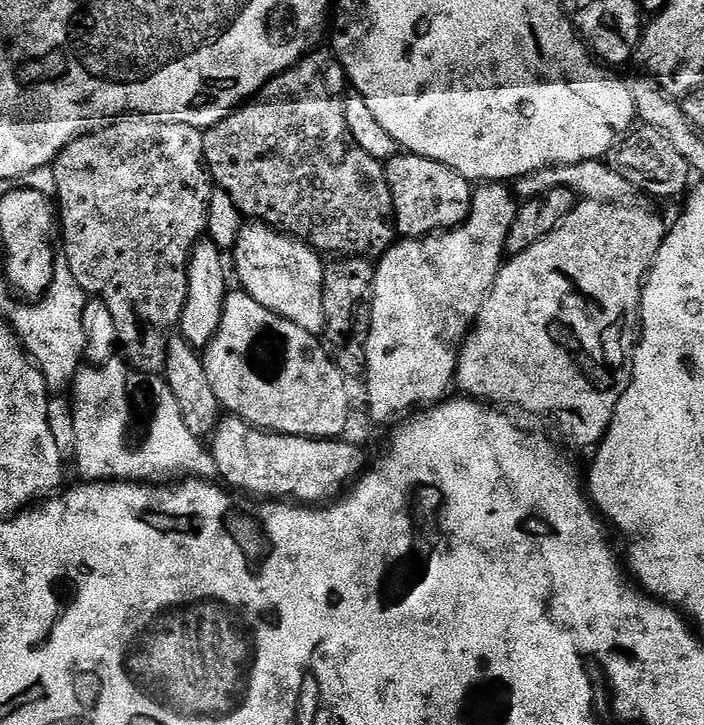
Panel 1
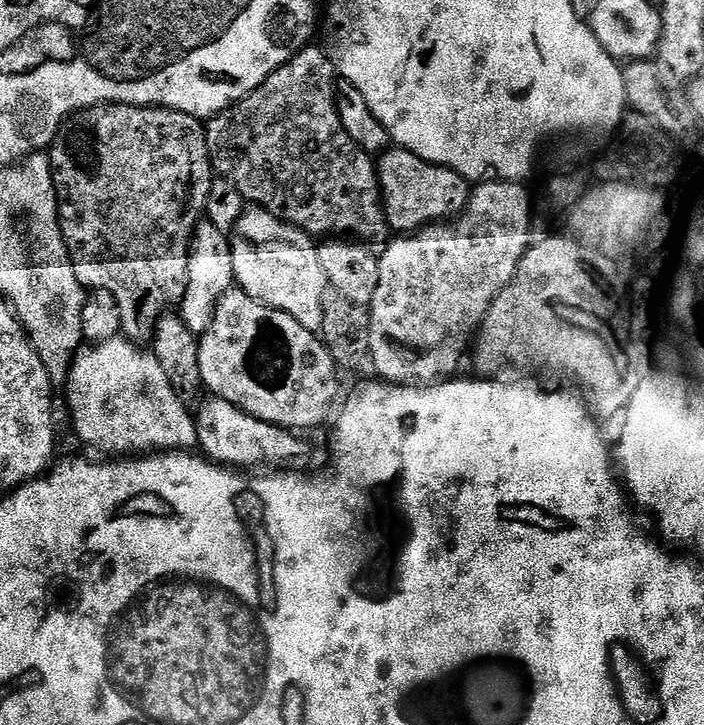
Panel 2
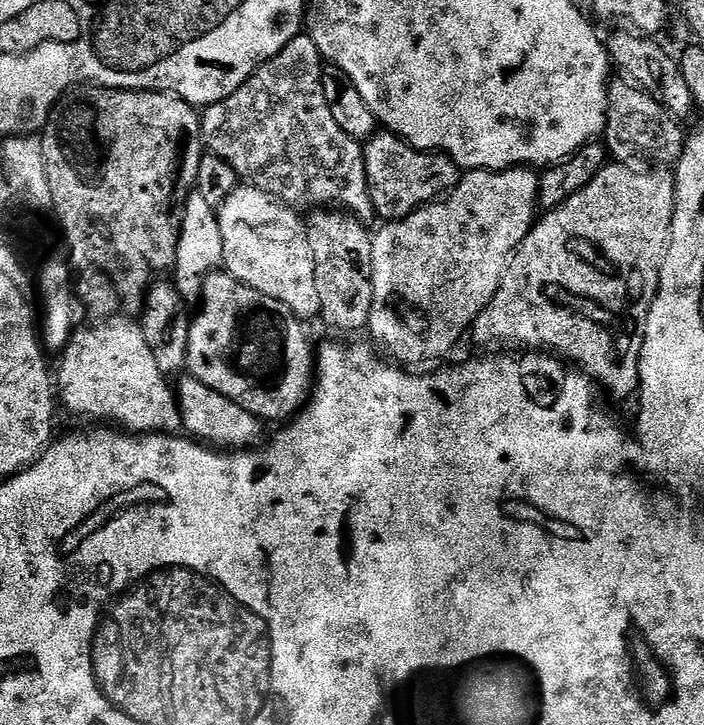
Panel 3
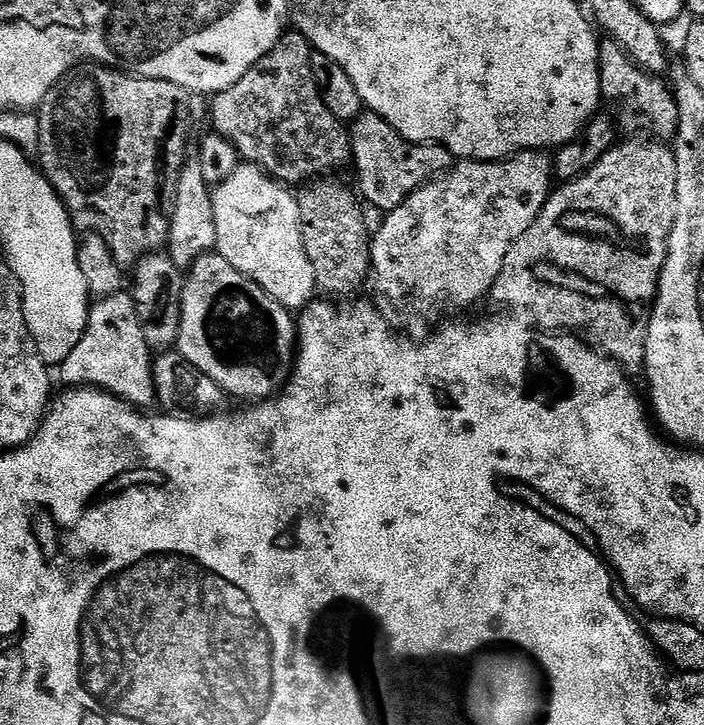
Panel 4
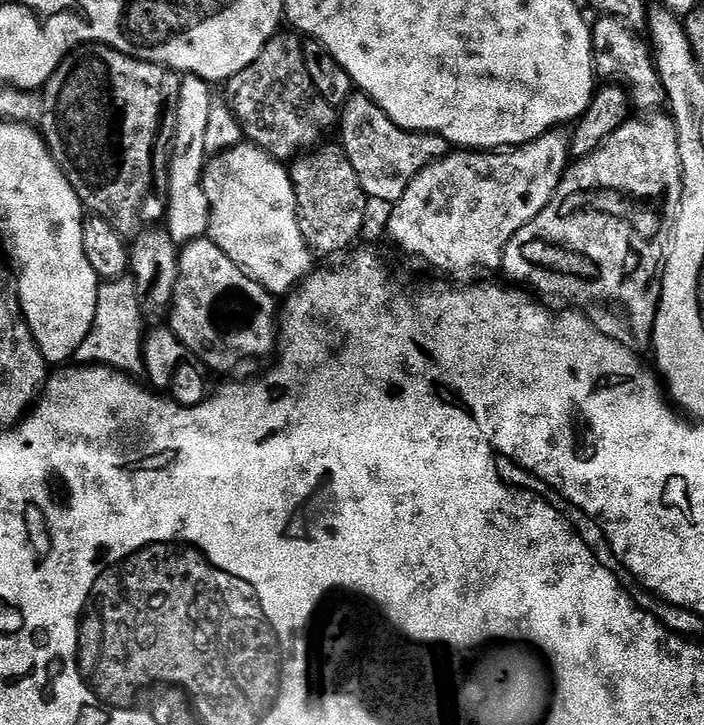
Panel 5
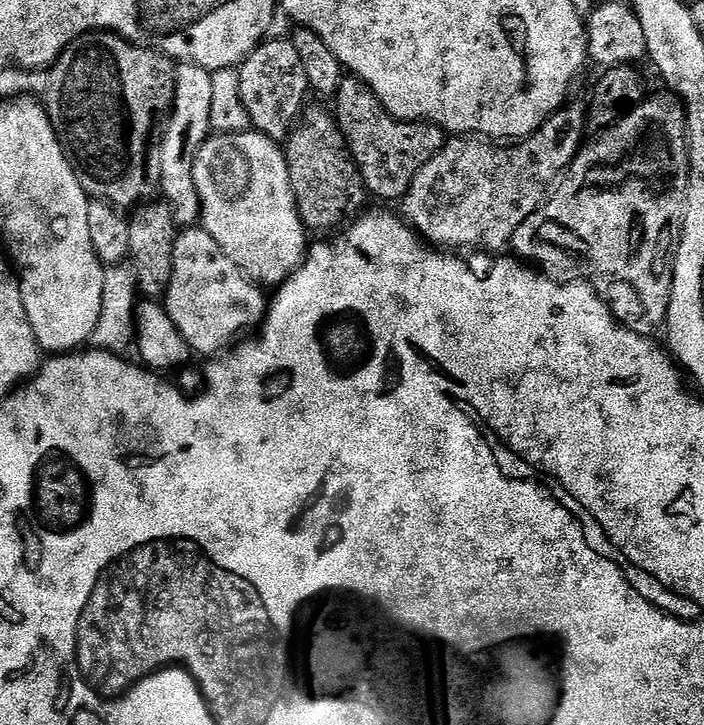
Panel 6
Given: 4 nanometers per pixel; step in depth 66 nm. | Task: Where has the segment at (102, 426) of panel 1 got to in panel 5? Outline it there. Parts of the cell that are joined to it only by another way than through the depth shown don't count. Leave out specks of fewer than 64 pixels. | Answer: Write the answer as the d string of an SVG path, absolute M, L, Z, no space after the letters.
M131 275L119 276L117 280L105 280L98 290L98 310L94 314L94 326L90 334L86 334L86 342L78 346L75 363L80 366L114 368L125 374L143 373L145 335L146 321L138 306L138 286Z

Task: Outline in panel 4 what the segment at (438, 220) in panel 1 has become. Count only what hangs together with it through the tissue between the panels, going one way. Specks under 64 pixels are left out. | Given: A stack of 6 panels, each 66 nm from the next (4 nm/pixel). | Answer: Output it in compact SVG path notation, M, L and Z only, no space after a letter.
M363 111L359 118L351 121L352 141L351 167L356 167L356 180L360 183L358 192L369 205L381 208L381 213L393 212L414 190L448 171L454 163L450 149L441 144L409 144L398 130L394 130L378 114Z

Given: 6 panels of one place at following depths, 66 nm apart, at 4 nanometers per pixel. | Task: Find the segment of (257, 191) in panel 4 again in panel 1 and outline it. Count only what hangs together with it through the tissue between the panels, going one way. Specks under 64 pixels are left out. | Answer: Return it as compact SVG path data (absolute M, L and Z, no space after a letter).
M248 222L240 229L240 237L234 249L236 255L236 276L240 279L239 287L254 298L254 302L262 302L266 310L274 310L282 318L294 322L302 330L313 334L324 331L324 311L322 298L324 297L324 269L325 261L318 255L315 248L309 248L303 240L277 230L271 224Z

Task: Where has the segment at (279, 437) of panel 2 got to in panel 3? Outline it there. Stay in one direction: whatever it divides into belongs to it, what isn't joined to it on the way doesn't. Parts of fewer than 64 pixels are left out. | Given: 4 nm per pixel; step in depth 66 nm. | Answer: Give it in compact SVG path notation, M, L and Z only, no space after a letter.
M184 374L179 377L179 380L180 385L177 383L174 391L176 403L180 405L180 423L183 431L191 439L208 446L215 446L220 450L232 450L237 446L252 446L261 439L259 436L262 421L259 416L250 410L242 410L242 406L218 394L218 390L210 390L210 386L206 386L206 382L202 382L197 376Z

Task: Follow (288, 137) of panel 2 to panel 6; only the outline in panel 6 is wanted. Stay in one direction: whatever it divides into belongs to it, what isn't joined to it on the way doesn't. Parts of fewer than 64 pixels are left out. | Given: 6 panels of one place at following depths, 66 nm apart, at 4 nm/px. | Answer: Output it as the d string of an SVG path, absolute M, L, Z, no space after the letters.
M265 39L239 65L238 71L240 98L252 128L274 141L287 141L309 103L308 96L310 97L306 70L302 67L298 50L294 50L291 39Z

